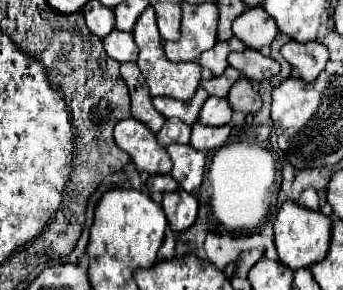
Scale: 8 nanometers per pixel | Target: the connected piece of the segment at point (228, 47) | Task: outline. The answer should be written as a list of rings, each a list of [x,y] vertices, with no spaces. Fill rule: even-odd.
[[[233,36],[231,40],[217,42],[211,50],[203,52],[199,56],[199,64],[203,68],[209,68],[213,72],[213,76],[219,76],[227,68],[227,56],[229,56],[229,52],[243,52],[243,50],[245,50],[245,44],[239,38]]]

